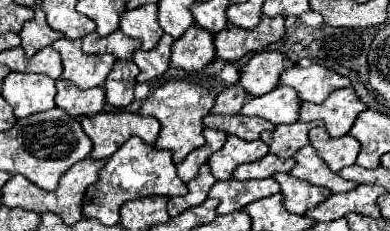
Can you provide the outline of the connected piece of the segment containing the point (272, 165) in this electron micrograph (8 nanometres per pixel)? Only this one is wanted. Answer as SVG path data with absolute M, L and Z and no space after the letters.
M268 153L266 157L252 161L252 163L244 163L238 169L234 169L234 179L238 181L246 181L246 179L266 179L272 177L278 171L290 171L294 167L294 159L282 159L278 155Z

